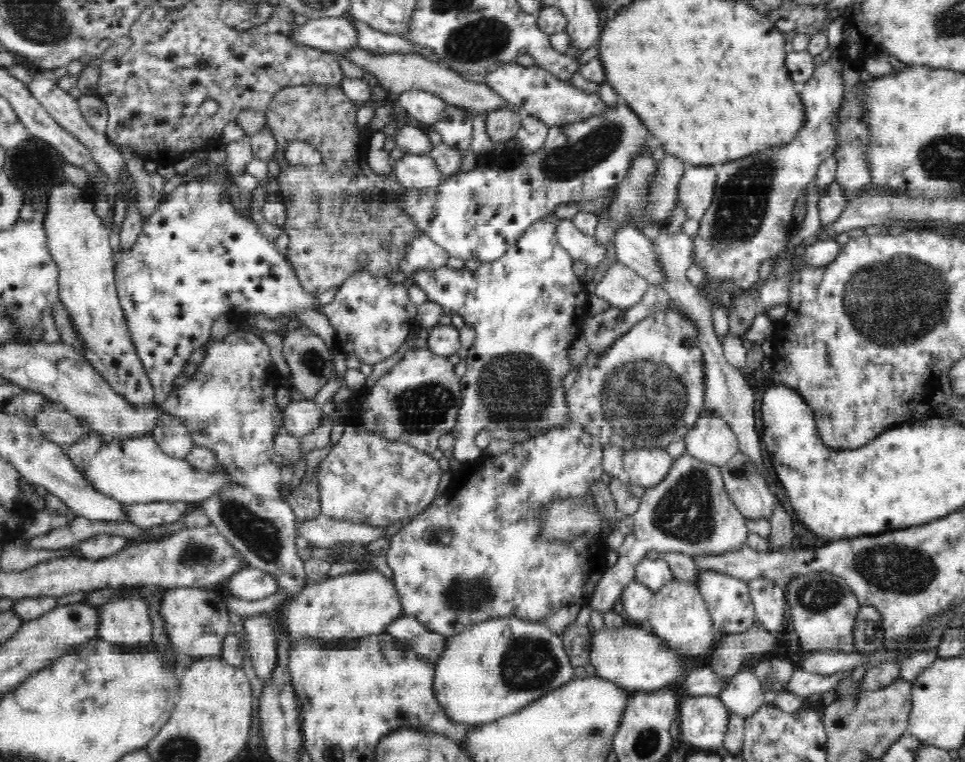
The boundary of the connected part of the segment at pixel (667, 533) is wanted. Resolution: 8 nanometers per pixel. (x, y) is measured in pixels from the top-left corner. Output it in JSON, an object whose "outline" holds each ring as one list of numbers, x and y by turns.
{"outline":[[682,454,673,464,669,475,665,476,657,487,648,488,641,498,640,508,636,510,632,517,634,530,630,536,626,536,622,545,617,549,619,558,614,567,608,568,604,576,598,581,596,590,589,604,593,610,605,612,612,611,612,606,630,581,635,580,635,570,639,563,646,558,648,550,656,550,662,553,684,553,688,556,706,556,706,554,722,554,730,552,746,545,746,538,751,532,746,526,747,518,741,514,739,509,732,503,725,484,723,483,720,468,714,464,709,464,690,456]]}

